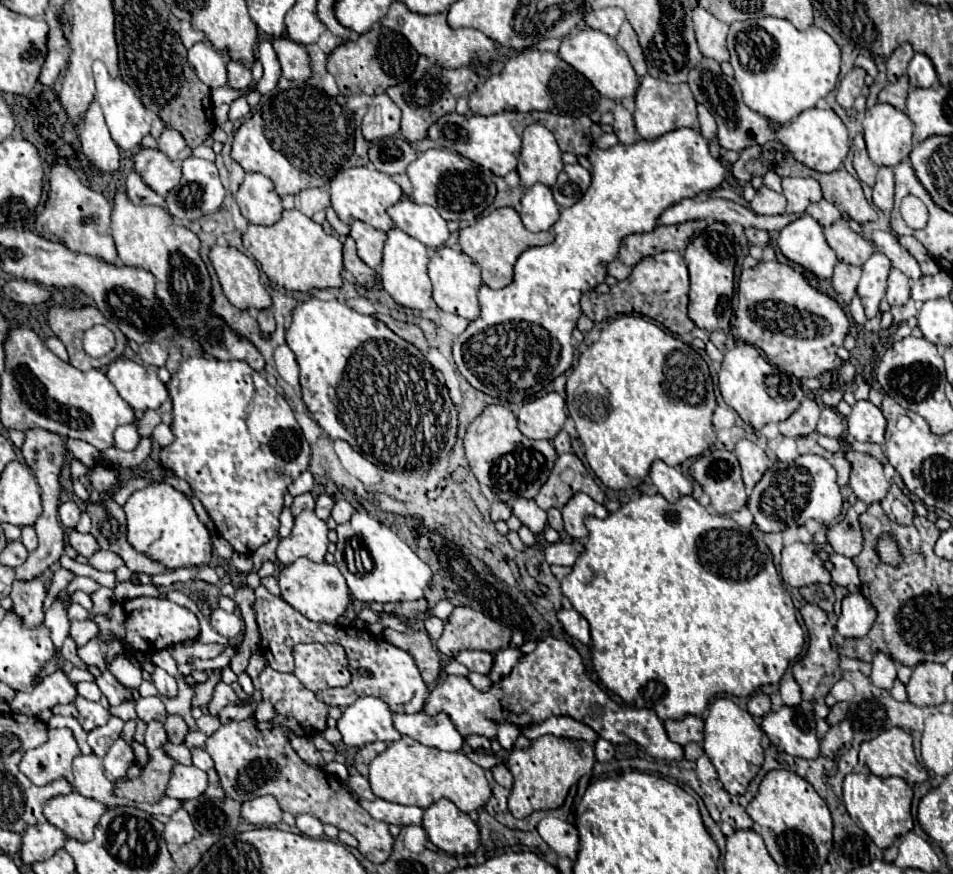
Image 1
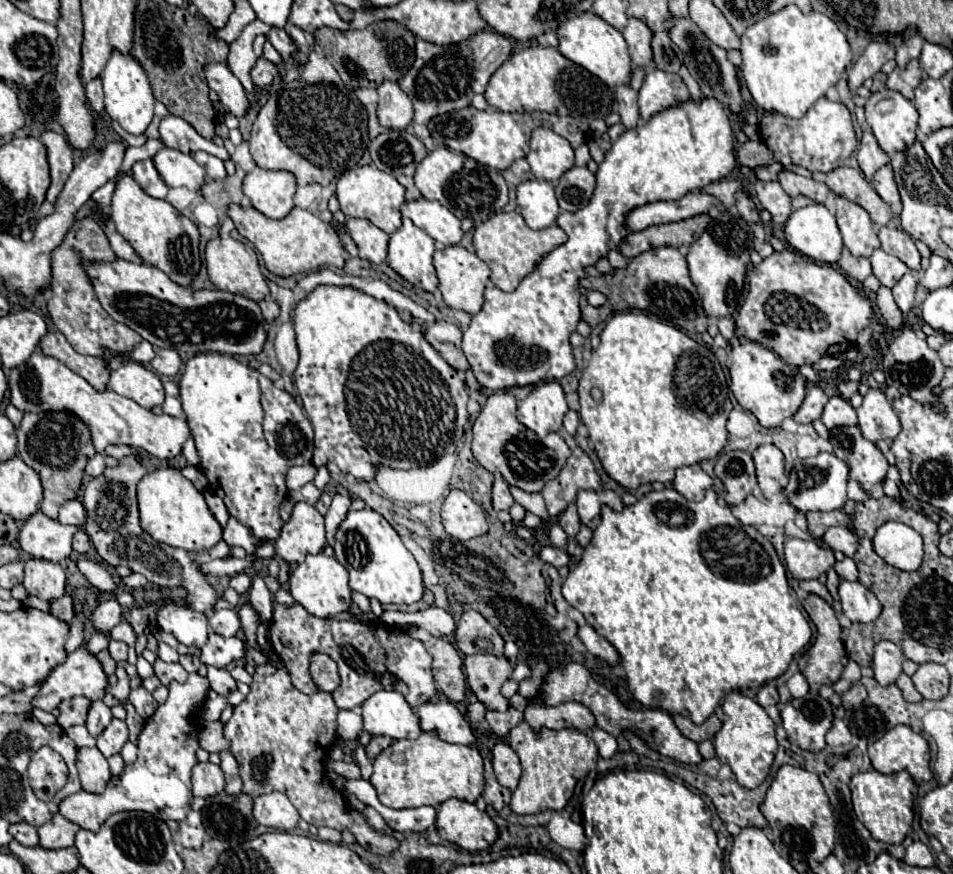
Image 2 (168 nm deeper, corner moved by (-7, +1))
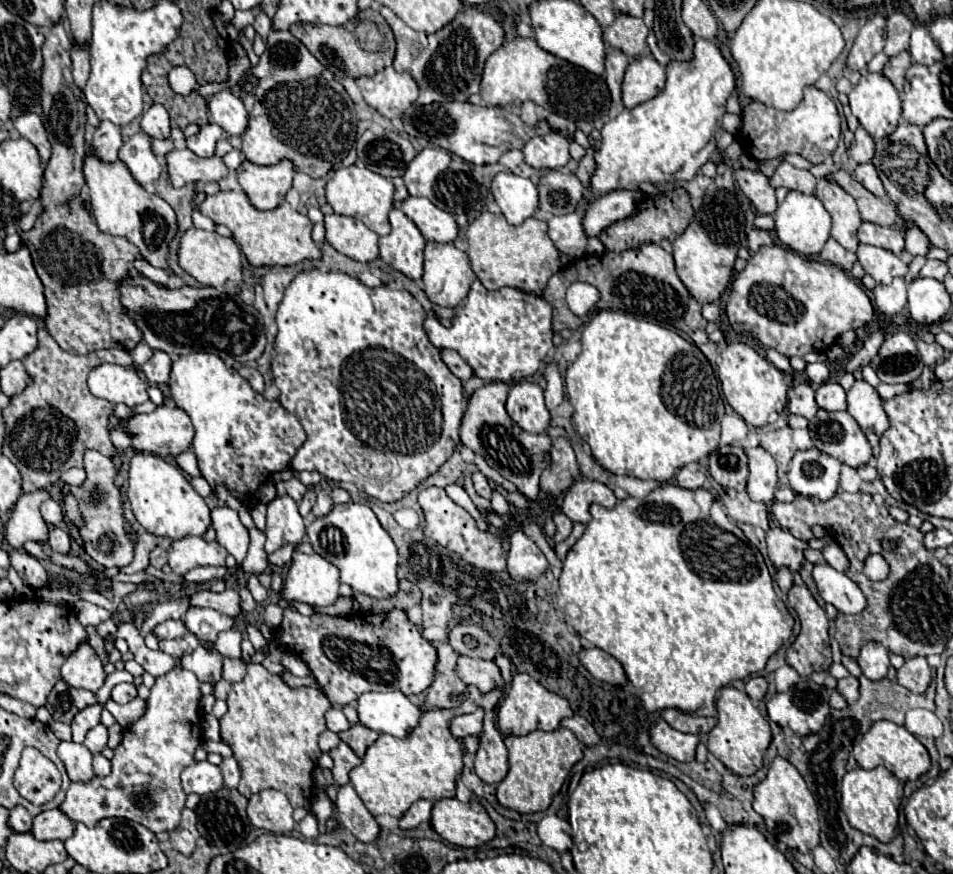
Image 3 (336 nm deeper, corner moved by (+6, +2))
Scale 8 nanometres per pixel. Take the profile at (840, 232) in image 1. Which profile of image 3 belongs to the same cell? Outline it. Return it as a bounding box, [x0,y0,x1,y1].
[814,178,862,252]

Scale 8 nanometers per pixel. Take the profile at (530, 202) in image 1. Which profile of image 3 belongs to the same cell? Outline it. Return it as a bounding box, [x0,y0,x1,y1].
[490,172,538,224]

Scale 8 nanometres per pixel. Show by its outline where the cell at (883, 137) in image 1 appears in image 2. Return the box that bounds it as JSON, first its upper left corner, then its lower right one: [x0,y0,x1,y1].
[865,89,919,155]

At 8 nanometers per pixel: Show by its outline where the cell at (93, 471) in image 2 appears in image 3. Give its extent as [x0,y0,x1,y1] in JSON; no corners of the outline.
[60,468,86,486]

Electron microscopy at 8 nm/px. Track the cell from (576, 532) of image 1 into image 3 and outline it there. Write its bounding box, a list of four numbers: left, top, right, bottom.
[562,478,616,524]

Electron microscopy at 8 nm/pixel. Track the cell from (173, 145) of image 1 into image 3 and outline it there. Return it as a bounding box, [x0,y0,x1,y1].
[140,104,170,138]

